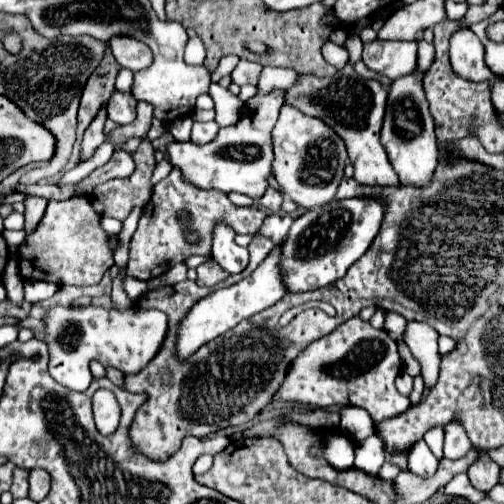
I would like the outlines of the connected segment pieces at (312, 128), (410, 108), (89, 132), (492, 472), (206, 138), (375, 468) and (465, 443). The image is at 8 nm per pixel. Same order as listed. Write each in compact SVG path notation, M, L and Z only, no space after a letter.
M283 104L279 120L273 128L273 150L275 178L281 184L281 190L289 194L293 202L309 210L333 200L347 164L347 148L329 124L325 124L321 118L305 116L291 104Z
M391 84L385 122L381 128L381 144L389 156L393 170L403 186L425 188L431 184L437 168L437 138L433 130L433 118L421 84Z
M103 104L103 108L97 112L97 116L93 118L93 122L85 130L85 136L83 136L83 142L81 142L81 158L83 160L89 158L89 156L93 156L95 148L99 144L103 144L103 140L105 140L105 134L103 134L105 122L107 122L107 104Z
M481 452L479 458L467 470L471 484L483 492L491 490L497 484L497 474L499 474L499 464L495 464L485 452Z
M211 120L211 122L195 122L193 132L191 132L191 142L207 144L217 136L217 132L219 132L219 124L215 120Z
M377 434L359 442L359 448L355 450L355 468L371 476L377 476L383 462L385 462L385 444Z
M453 420L445 426L445 458L461 458L465 456L469 450L473 448L467 430L463 428L463 424L459 420Z

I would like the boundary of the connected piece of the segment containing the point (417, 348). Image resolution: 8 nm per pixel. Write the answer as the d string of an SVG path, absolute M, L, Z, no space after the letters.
M409 322L403 336L411 354L421 364L421 376L429 388L435 386L435 380L439 376L441 354L437 350L437 338L439 334L425 322Z

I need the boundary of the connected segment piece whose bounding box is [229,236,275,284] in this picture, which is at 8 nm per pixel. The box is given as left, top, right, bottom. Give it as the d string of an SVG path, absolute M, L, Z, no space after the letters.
M255 236L255 240L253 240L253 244L249 246L249 256L251 256L251 260L249 260L249 266L241 272L241 274L235 274L235 276L229 276L229 284L235 284L235 282L239 282L239 280L243 280L243 278L247 278L247 276L251 276L251 272L267 258L267 254L271 252L275 248L275 244L271 242L271 240L267 240L267 238L261 238L261 236Z

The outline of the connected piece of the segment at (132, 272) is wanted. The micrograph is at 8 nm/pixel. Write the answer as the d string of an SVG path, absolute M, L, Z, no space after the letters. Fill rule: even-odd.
M173 168L167 178L163 178L153 188L153 196L143 208L137 232L131 238L129 266L127 274L133 278L155 278L165 274L175 264L183 262L193 254L211 254L211 232L215 222L227 222L237 234L251 234L259 230L267 214L255 208L239 208L227 200L227 194L219 190L203 190L189 184L179 168ZM181 212L187 212L187 220L181 220ZM187 232L199 236L199 242L187 242Z

